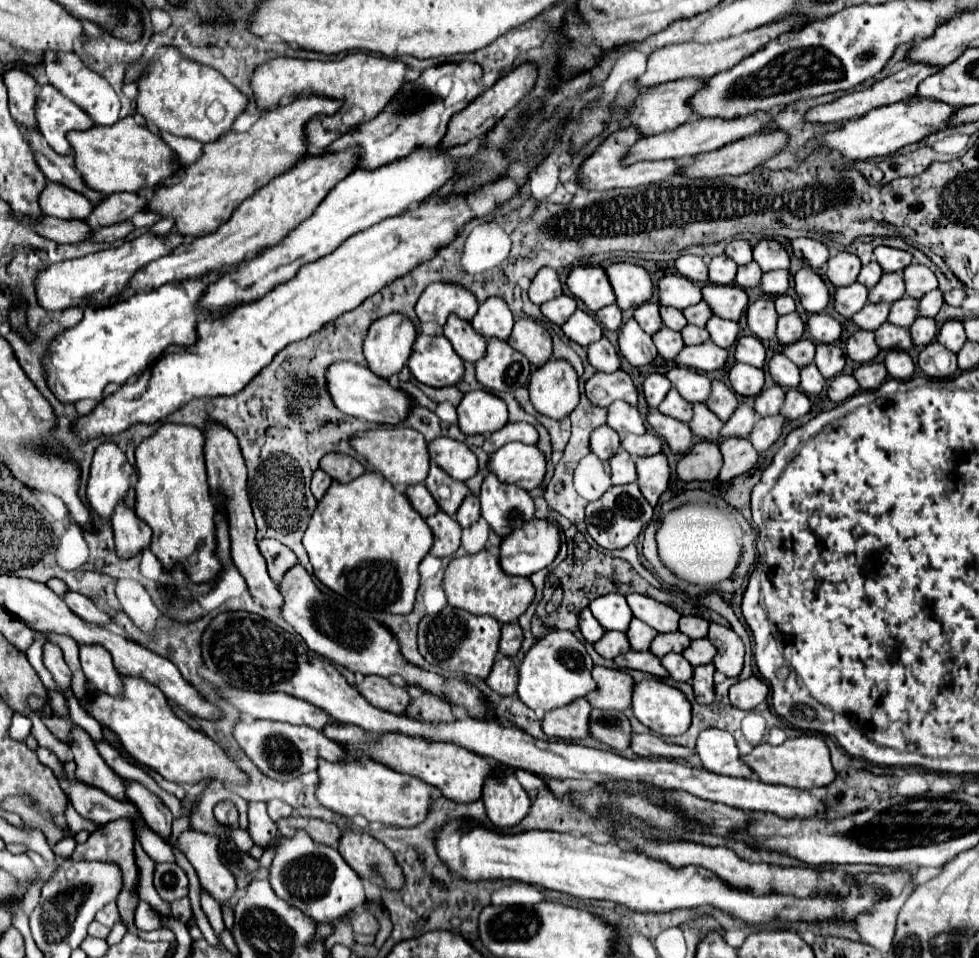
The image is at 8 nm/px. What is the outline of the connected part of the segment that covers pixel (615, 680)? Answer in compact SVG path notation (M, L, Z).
M593 666L593 680L597 682L595 692L587 694L587 702L599 710L625 710L631 706L633 694L633 678L623 670L611 670Z

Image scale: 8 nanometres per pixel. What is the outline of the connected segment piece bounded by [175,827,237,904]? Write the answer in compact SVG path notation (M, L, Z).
M189 827L177 836L177 848L195 868L201 886L213 894L217 902L231 900L235 904L235 880L219 860L219 838L215 834L201 834Z

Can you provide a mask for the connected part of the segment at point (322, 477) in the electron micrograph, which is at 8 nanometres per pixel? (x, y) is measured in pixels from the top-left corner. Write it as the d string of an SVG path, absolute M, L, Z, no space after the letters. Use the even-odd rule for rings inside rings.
M317 470L315 474L313 474L313 480L311 480L311 492L313 492L313 496L317 498L317 500L321 500L323 498L323 494L327 492L327 488L331 486L331 478L323 472L323 470Z

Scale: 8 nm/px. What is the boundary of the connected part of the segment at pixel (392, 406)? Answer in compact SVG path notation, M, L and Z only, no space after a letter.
M335 362L327 368L325 376L331 400L347 416L367 420L373 424L399 424L405 420L405 416L409 416L413 400L405 392L393 390L387 380L381 380L379 376L369 372L367 366L359 366L355 362Z

